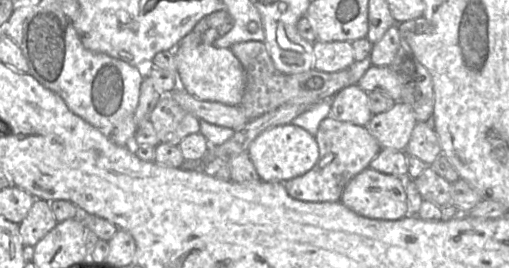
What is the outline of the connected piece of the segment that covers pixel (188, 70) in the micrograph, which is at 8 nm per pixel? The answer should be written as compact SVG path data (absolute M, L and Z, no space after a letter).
M201 43L195 47L174 49L179 87L193 97L226 105L239 105L245 89L244 69L229 48L216 47Z

